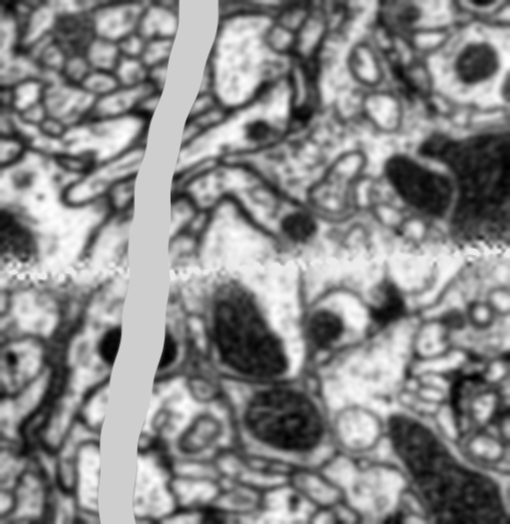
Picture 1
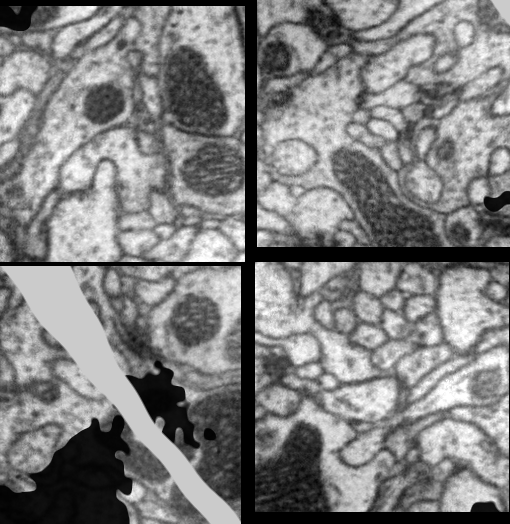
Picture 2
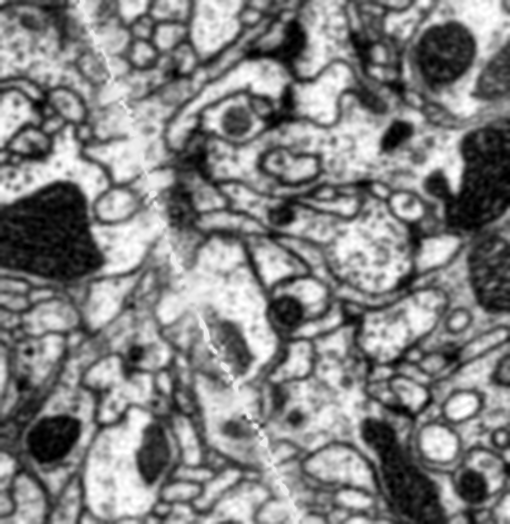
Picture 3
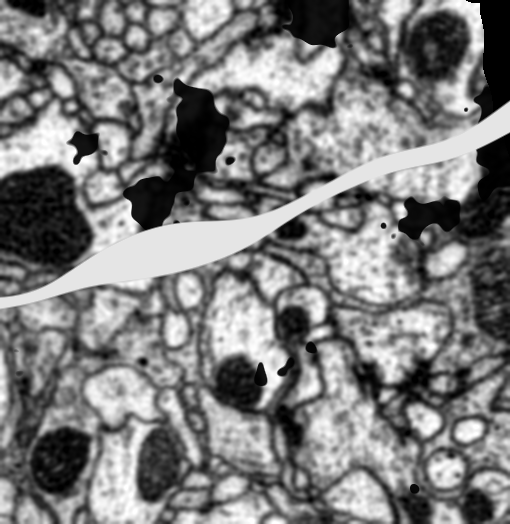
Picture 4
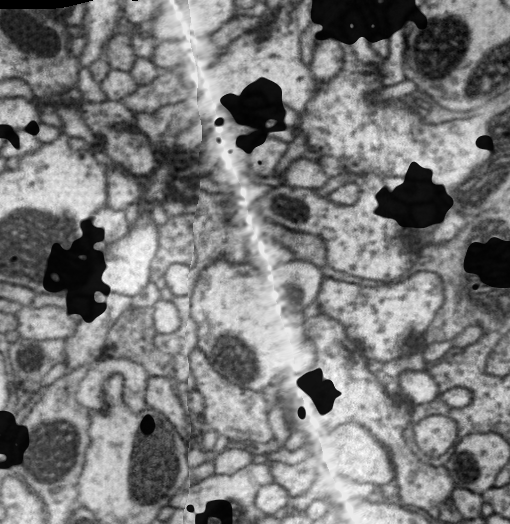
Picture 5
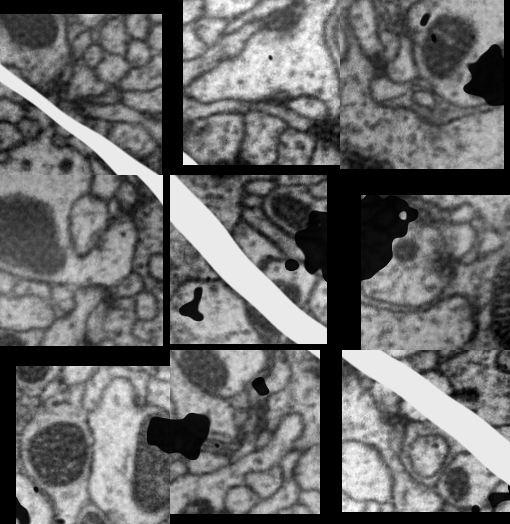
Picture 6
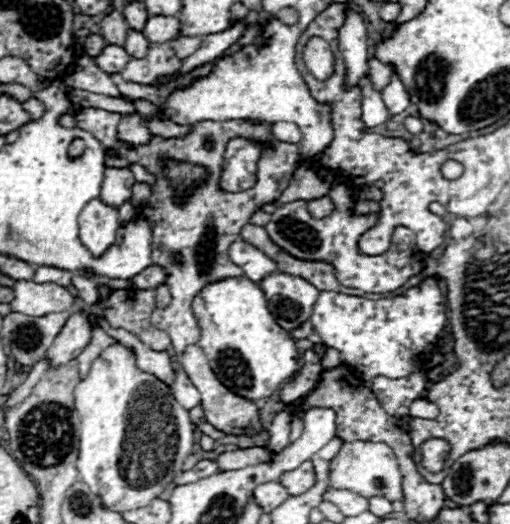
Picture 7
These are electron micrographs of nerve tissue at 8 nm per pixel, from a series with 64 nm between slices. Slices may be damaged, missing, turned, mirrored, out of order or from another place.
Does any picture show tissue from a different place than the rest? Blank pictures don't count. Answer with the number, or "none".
none

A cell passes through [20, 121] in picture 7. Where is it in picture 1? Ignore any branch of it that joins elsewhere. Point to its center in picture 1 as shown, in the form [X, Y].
[0, 152]

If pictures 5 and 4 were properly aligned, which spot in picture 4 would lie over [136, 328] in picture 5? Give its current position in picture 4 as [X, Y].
[144, 336]

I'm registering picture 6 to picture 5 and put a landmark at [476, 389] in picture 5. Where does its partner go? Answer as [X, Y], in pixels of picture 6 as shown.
[488, 385]

